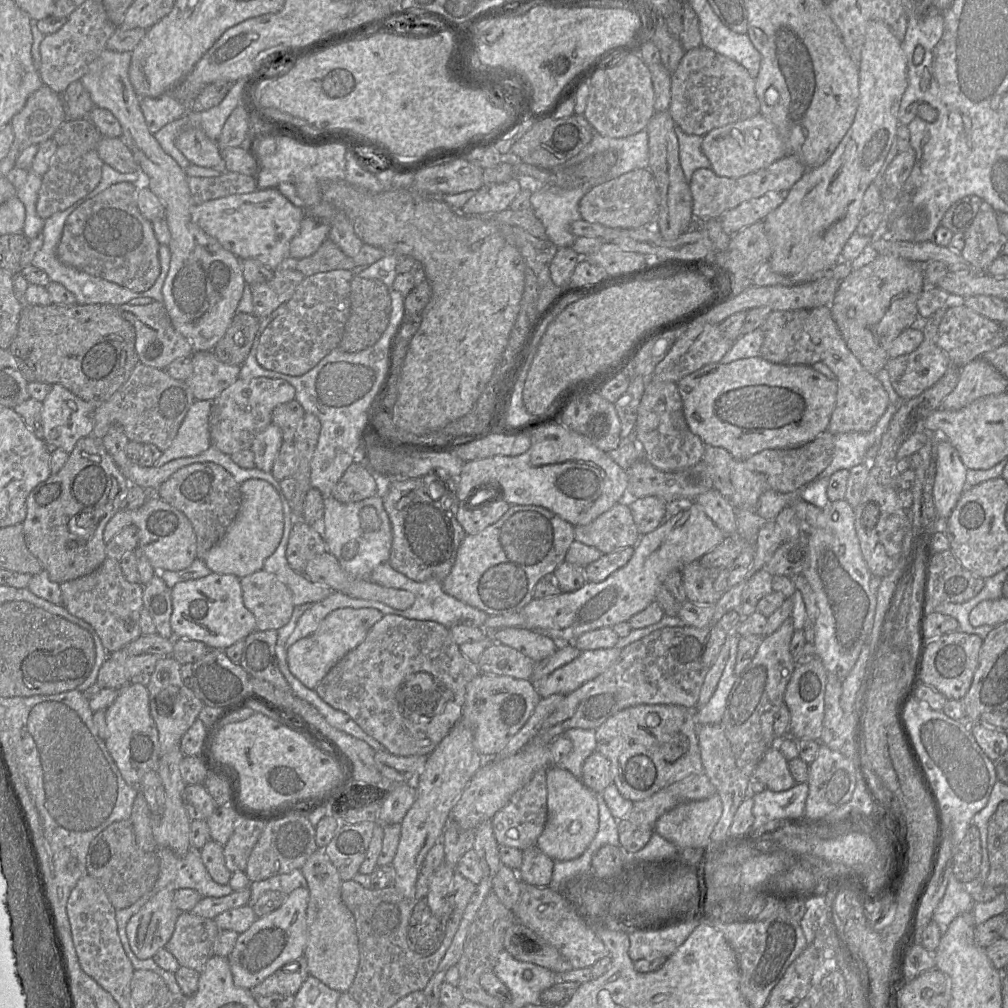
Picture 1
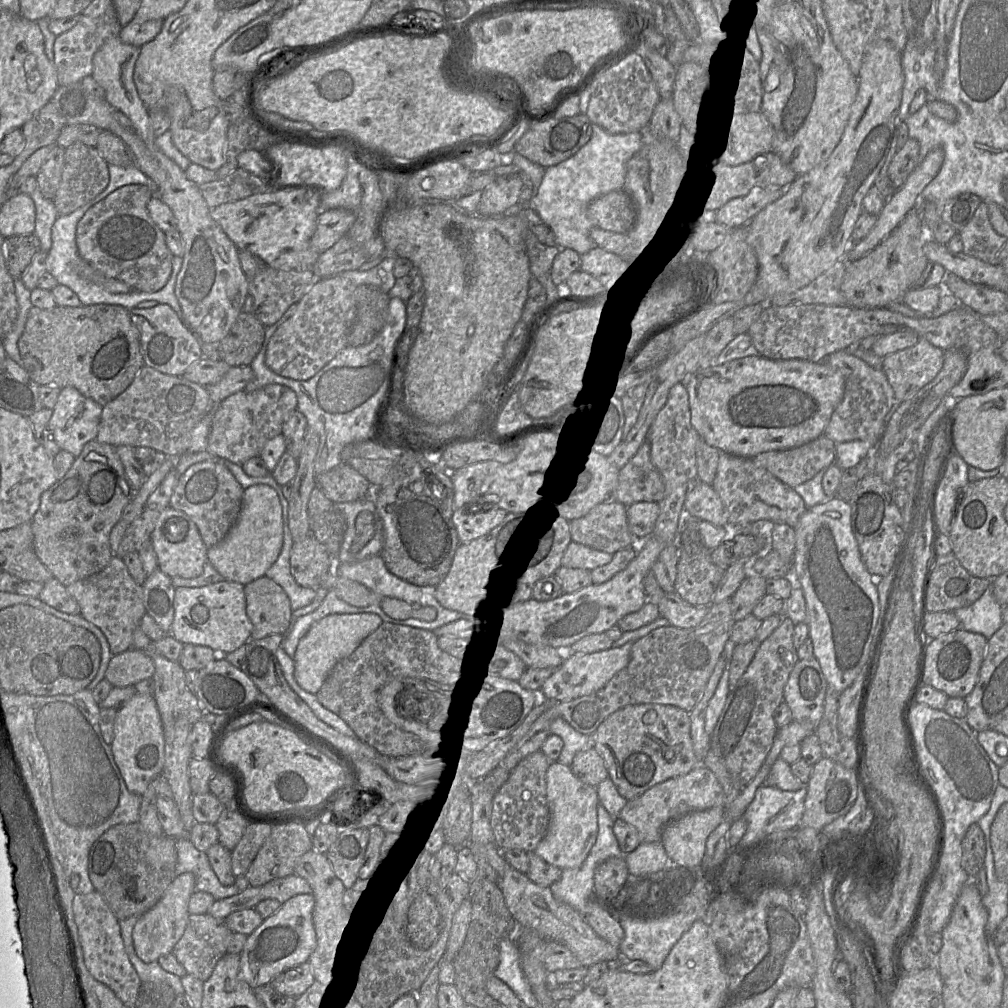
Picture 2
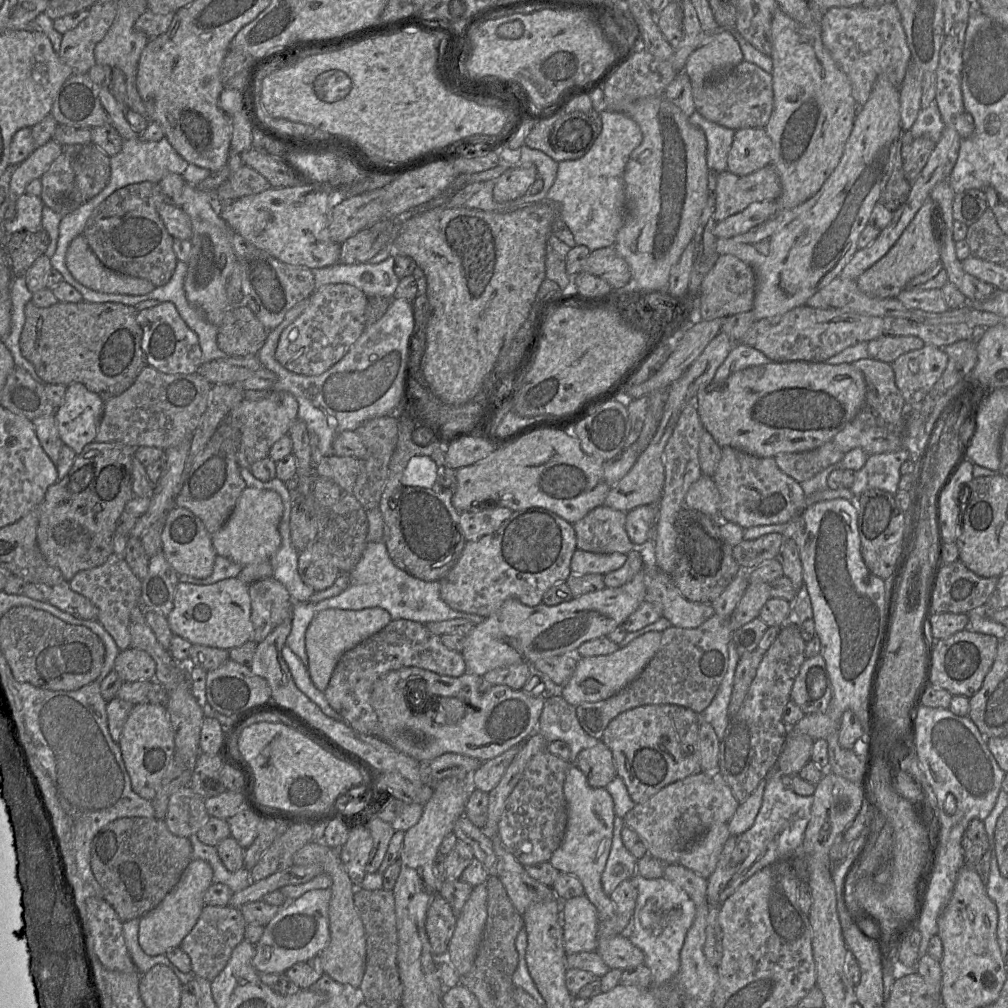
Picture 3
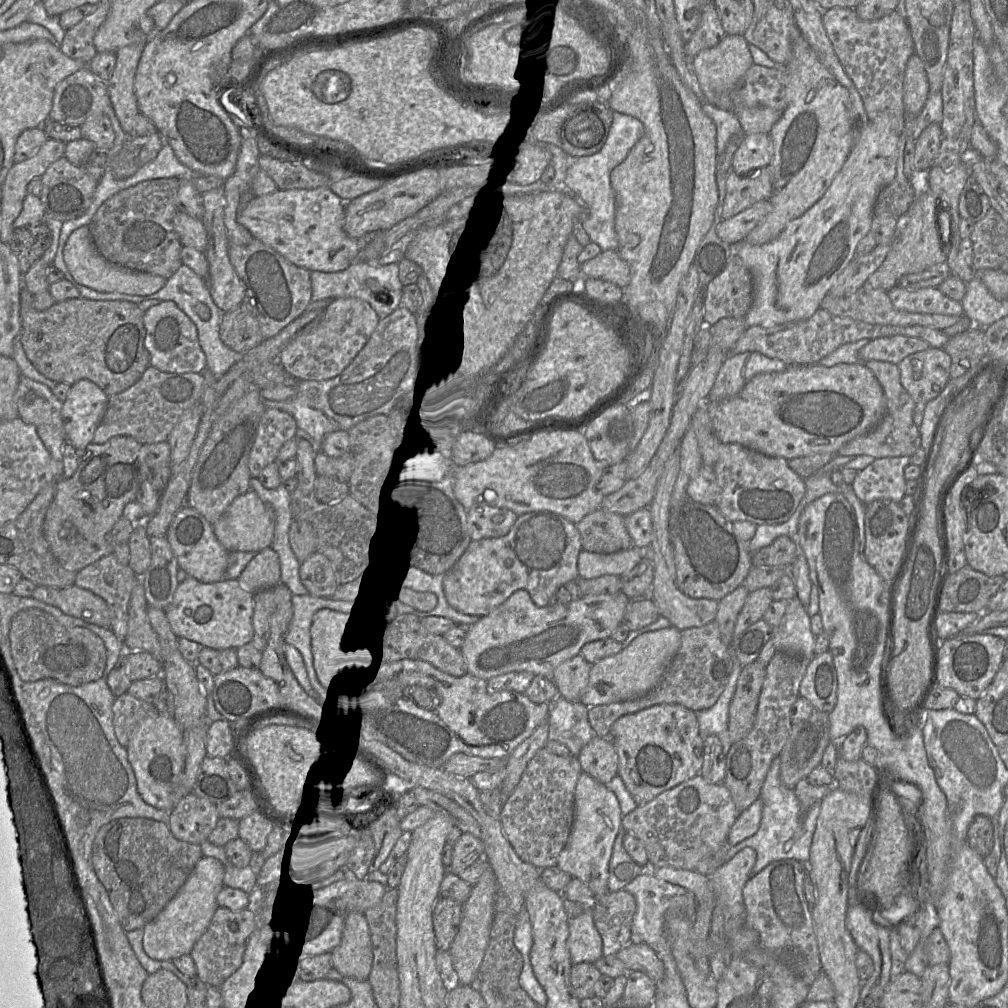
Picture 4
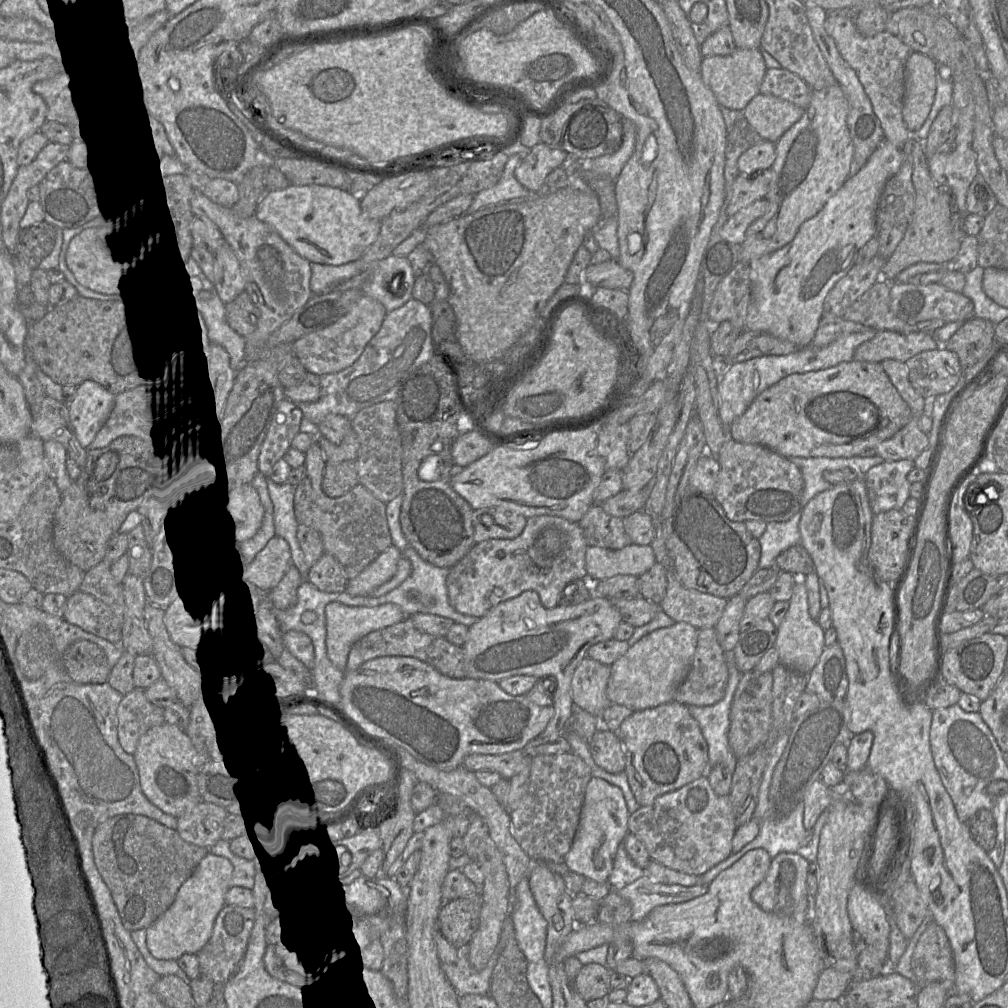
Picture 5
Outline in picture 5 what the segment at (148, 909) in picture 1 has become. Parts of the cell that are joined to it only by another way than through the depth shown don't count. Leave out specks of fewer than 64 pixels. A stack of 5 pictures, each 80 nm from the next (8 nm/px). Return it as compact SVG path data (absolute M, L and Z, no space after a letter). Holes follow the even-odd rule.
M208 852L192 875L179 889L172 905L146 929L146 944L153 957L177 960L184 954L197 954L211 937L215 919L226 905L225 895L231 888L232 863Z

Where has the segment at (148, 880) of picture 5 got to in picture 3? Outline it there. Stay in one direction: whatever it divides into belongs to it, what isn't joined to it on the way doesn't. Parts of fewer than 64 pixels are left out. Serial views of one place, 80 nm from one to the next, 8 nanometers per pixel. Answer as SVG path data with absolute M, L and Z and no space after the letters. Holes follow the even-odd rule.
M128 817L104 826L91 844L91 870L99 883L103 898L112 906L122 922L140 919L154 909L175 887L192 861L192 845L188 838L172 834L164 820Z

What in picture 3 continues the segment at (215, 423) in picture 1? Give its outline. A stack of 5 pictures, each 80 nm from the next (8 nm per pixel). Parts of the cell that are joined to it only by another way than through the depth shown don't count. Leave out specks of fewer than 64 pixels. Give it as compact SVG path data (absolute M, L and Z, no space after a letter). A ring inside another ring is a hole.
M271 390L268 396L259 400L243 399L226 417L239 431L237 461L240 467L250 468L255 462L268 457L270 448L283 435L288 434L291 425L298 419L298 402L287 391Z

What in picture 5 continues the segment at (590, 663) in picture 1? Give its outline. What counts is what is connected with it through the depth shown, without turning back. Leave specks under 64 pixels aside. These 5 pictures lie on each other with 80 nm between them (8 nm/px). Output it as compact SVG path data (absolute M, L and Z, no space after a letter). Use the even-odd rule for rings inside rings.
M685 622L659 628L640 638L610 665L606 694L611 704L625 705L633 711L638 711L674 700L678 686L690 669L697 639L698 629Z

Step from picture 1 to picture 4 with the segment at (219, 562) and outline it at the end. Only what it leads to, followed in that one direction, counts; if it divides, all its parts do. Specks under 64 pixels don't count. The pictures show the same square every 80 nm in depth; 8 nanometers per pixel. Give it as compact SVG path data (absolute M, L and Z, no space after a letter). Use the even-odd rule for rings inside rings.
M252 489L237 496L221 517L213 523L213 531L217 540L228 552L258 553L271 547L274 529L275 517L272 509Z

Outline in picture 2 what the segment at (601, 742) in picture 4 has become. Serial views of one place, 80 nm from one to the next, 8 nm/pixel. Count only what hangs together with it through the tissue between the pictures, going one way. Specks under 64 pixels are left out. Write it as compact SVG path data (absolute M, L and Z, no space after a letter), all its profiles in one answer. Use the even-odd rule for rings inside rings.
M594 747L579 751L573 759L571 769L582 782L595 788L609 778L604 759Z

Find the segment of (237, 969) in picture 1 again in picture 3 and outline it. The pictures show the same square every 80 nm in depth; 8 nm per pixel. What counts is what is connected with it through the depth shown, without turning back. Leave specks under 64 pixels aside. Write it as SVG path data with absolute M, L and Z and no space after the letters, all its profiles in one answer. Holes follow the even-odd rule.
M330 888L314 889L295 900L289 900L279 908L273 919L264 926L264 932L255 944L253 966L258 973L284 973L298 962L319 955L329 944L329 904Z

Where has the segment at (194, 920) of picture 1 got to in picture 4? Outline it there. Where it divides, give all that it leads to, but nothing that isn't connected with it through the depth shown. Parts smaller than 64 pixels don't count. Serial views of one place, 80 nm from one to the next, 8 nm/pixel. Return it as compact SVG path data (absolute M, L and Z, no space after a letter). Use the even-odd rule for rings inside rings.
M218 907L206 931L193 946L190 955L196 966L196 977L208 986L219 988L241 965L249 935L255 926L255 915L247 908L234 911Z

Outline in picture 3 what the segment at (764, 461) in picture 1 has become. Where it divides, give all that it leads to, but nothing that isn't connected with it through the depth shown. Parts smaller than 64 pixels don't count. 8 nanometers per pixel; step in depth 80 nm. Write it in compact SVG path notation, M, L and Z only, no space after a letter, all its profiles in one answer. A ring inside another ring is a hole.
M830 441L806 452L780 453L774 459L783 473L801 484L827 467L837 464L843 456L840 448Z

